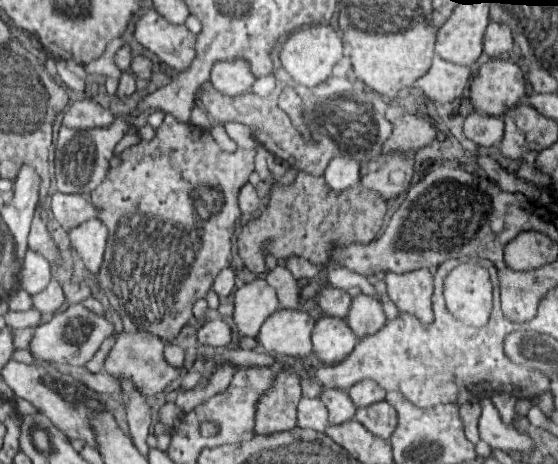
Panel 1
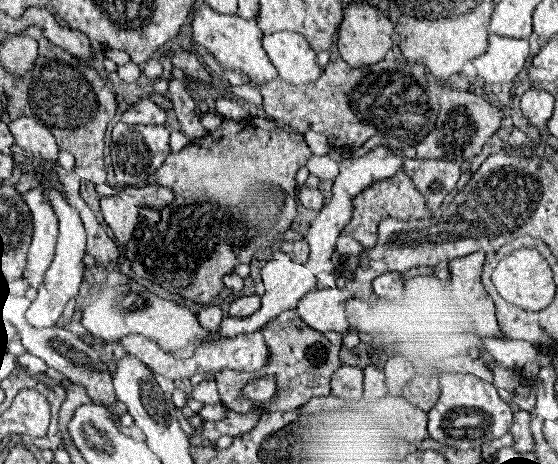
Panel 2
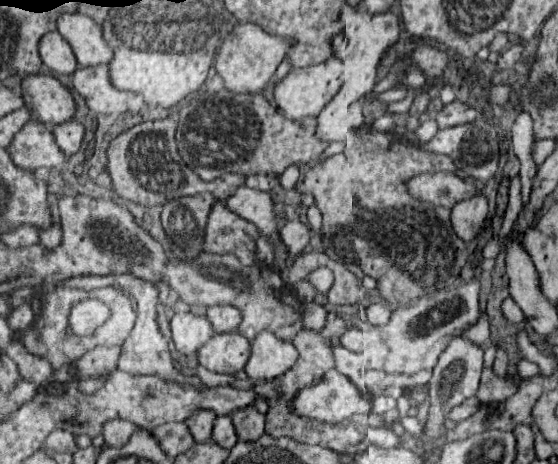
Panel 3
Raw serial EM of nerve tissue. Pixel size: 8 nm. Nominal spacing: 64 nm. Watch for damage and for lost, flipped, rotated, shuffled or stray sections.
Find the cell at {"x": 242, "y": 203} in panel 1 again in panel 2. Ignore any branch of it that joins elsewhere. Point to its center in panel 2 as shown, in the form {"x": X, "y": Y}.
{"x": 310, "y": 198}

